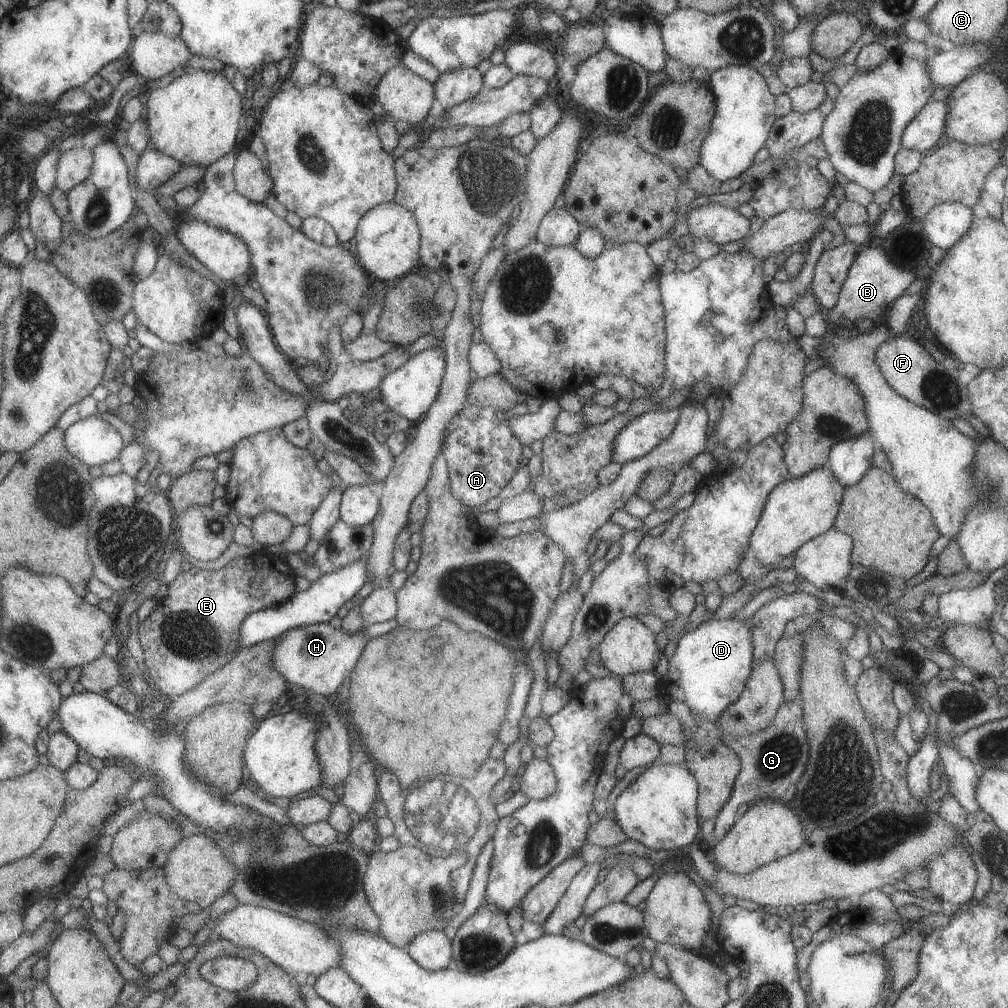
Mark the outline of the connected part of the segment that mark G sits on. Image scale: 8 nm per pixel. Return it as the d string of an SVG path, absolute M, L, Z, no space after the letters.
M785 700L778 708L772 724L768 724L759 732L742 737L723 737L726 744L738 757L740 769L737 773L729 800L716 814L713 836L721 840L728 828L738 819L737 806L739 804L751 805L760 800L787 802L795 794L795 782L803 772L803 766L808 759L808 740L804 730L802 709L799 704L787 703Z

